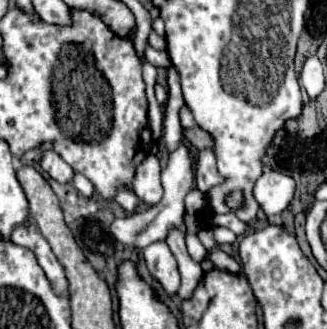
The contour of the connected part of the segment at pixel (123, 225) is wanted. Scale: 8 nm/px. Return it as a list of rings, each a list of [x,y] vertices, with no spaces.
[[[184,139],[180,141],[180,147],[176,147],[176,151],[170,153],[168,165],[162,171],[162,187],[164,187],[164,197],[162,197],[162,201],[158,205],[154,205],[154,207],[150,207],[146,211],[136,211],[136,213],[132,213],[128,217],[112,221],[110,235],[116,241],[124,243],[126,247],[134,245],[134,247],[144,249],[154,241],[166,239],[166,235],[168,235],[168,231],[172,227],[178,227],[178,225],[184,223],[184,219],[182,219],[182,215],[184,215],[184,197],[194,187],[194,157],[192,157],[190,147],[184,143]]]

